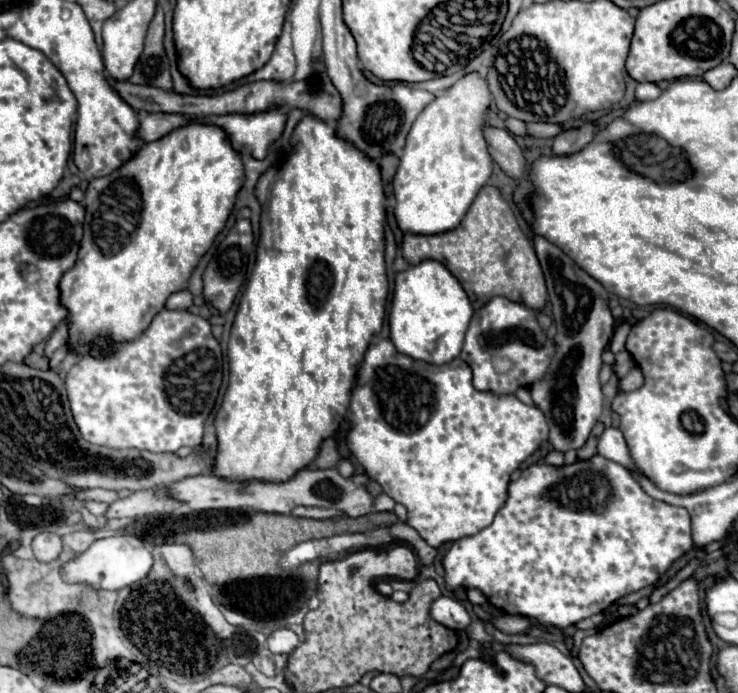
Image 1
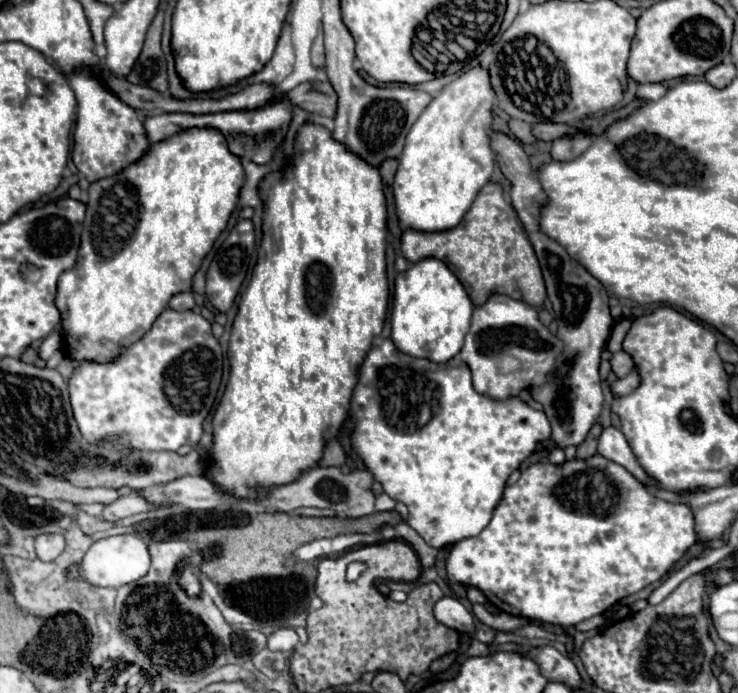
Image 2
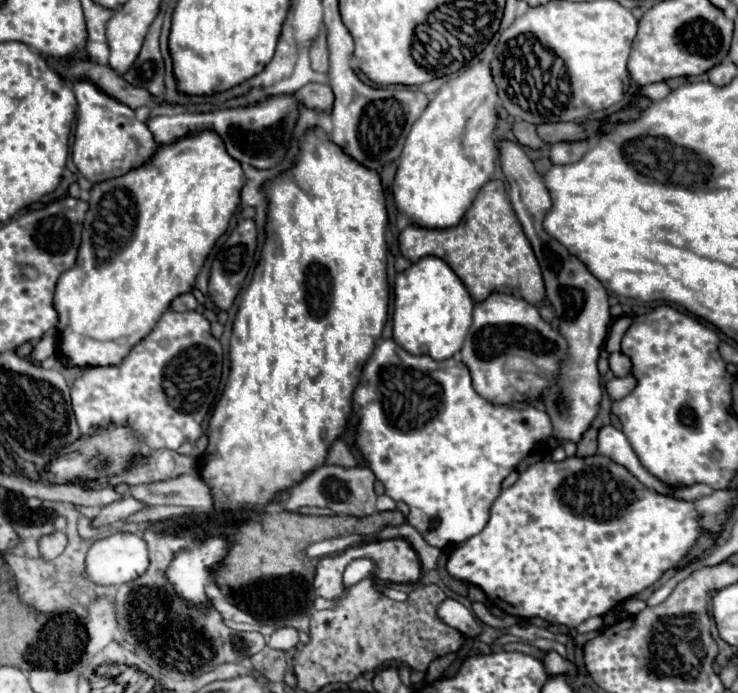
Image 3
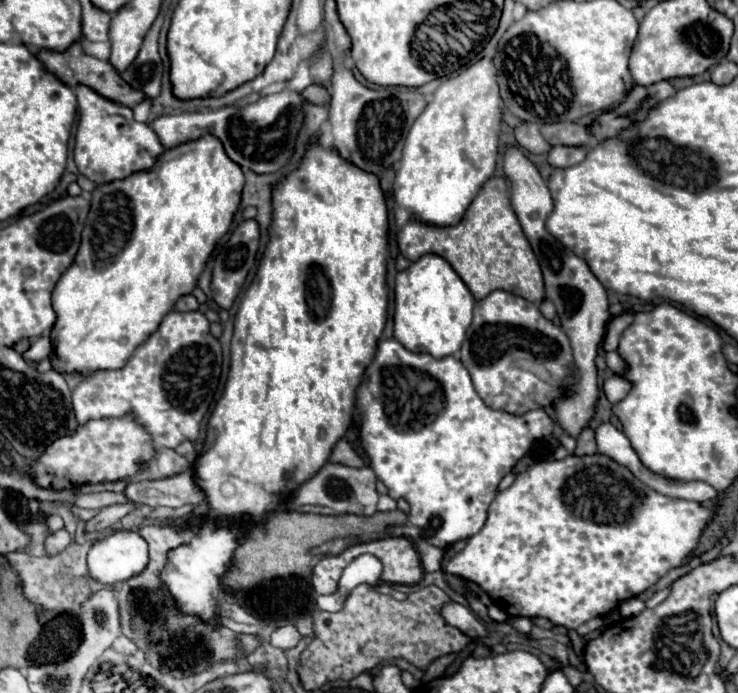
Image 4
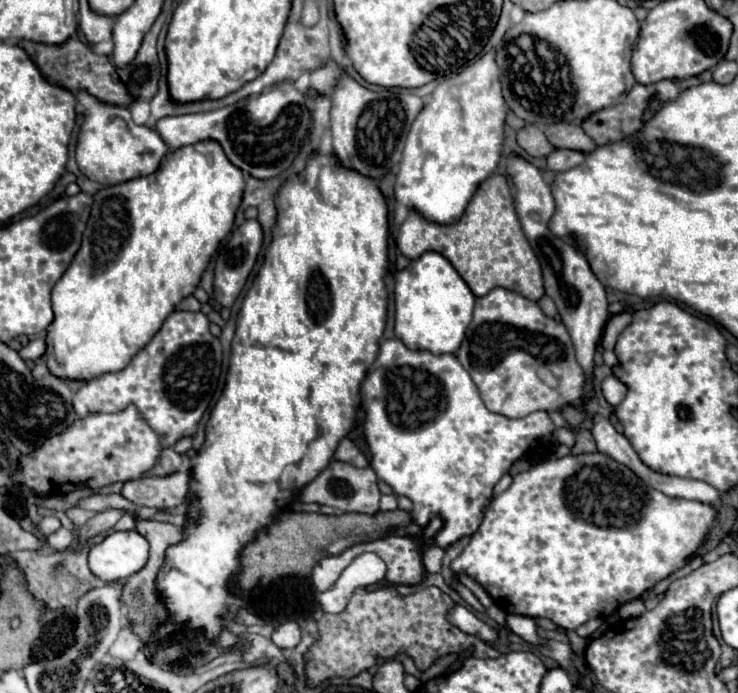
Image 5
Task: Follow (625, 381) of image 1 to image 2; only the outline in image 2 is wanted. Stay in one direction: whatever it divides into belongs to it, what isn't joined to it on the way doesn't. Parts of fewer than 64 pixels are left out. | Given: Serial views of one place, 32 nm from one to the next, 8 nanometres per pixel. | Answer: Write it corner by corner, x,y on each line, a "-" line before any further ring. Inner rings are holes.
632,370
626,378
618,378
616,382
612,382
612,384
610,384
610,390
612,390
614,398
618,398
618,396
630,394
638,384
640,384
640,378
638,378
636,370

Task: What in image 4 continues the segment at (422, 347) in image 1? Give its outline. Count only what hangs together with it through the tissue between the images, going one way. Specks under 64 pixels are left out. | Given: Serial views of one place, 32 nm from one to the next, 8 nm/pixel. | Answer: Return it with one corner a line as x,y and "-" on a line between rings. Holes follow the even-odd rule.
424,254
396,276
394,290
394,338
412,352
428,352
432,356
456,354
472,322
474,296
454,268
438,254

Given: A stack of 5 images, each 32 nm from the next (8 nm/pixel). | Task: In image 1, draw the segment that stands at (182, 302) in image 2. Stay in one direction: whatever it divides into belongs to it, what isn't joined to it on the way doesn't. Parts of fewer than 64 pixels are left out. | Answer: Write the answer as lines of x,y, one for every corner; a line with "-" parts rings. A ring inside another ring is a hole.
182,290
182,292
174,292
170,298
168,298
168,302
166,302
166,306
168,308
172,308
172,310
188,310
188,308
192,308
192,294
188,292
188,290

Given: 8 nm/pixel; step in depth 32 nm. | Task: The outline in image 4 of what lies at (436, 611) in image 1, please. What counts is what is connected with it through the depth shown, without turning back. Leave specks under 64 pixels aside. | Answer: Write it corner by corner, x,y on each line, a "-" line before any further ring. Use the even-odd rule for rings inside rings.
456,602
446,604
442,616
444,616
444,620
448,624
456,626
466,636
472,636
472,638
486,638
486,636
490,636
486,624
480,618
476,618
470,608
466,608
462,604
456,604

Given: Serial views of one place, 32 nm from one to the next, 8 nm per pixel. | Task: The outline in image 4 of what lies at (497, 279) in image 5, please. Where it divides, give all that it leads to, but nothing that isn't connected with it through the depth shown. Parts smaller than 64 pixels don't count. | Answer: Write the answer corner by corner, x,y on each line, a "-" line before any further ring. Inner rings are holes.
492,176
486,180
468,206
464,218
454,226
432,226
412,216
398,232
398,248
408,260
418,260
424,256
424,252
436,252
438,256
444,256
444,260
450,262
456,274
470,288
472,296
478,300
496,288
524,296
536,304
544,298
540,264
514,214
504,178

